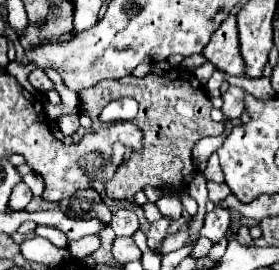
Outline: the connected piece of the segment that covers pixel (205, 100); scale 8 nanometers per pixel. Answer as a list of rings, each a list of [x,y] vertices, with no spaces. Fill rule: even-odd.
[[[173,68],[165,76],[147,74],[143,78],[129,76],[121,80],[103,80],[79,94],[81,112],[89,118],[99,118],[107,102],[123,96],[135,98],[139,102],[139,114],[133,118],[133,124],[139,126],[139,130],[143,132],[143,150],[131,152],[129,160],[125,160],[117,168],[113,178],[105,182],[107,198],[135,204],[135,194],[141,192],[145,186],[185,188],[197,174],[191,160],[195,142],[201,138],[219,136],[225,130],[223,124],[211,120],[209,112],[213,104],[209,102],[209,96],[201,88],[195,74],[183,68]]]

